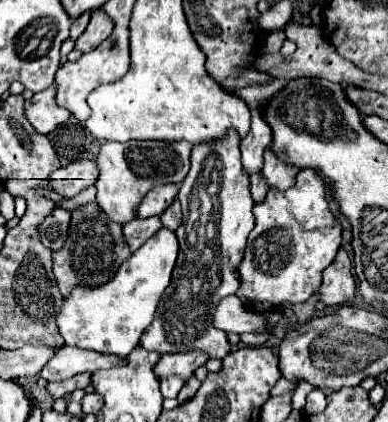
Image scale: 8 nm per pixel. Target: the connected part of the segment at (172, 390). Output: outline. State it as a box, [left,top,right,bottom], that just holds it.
[159,377,183,399]

